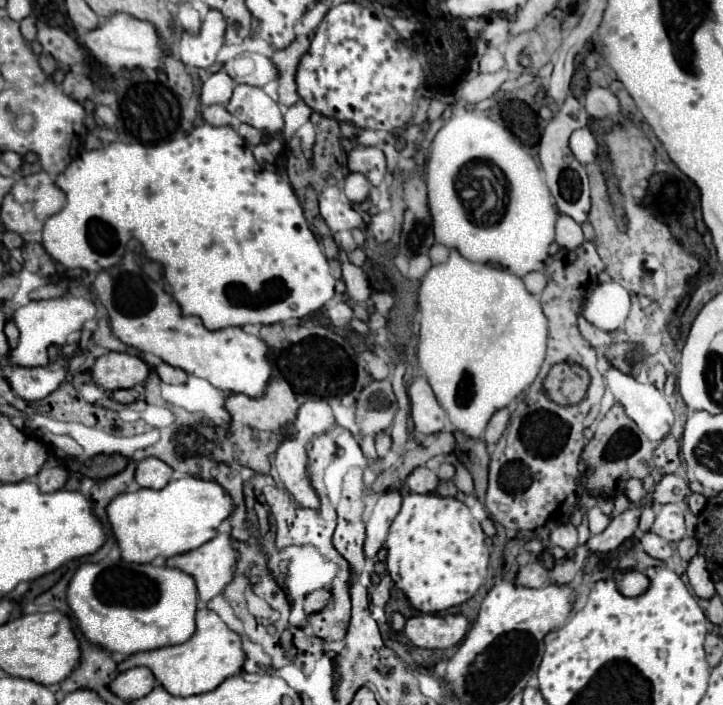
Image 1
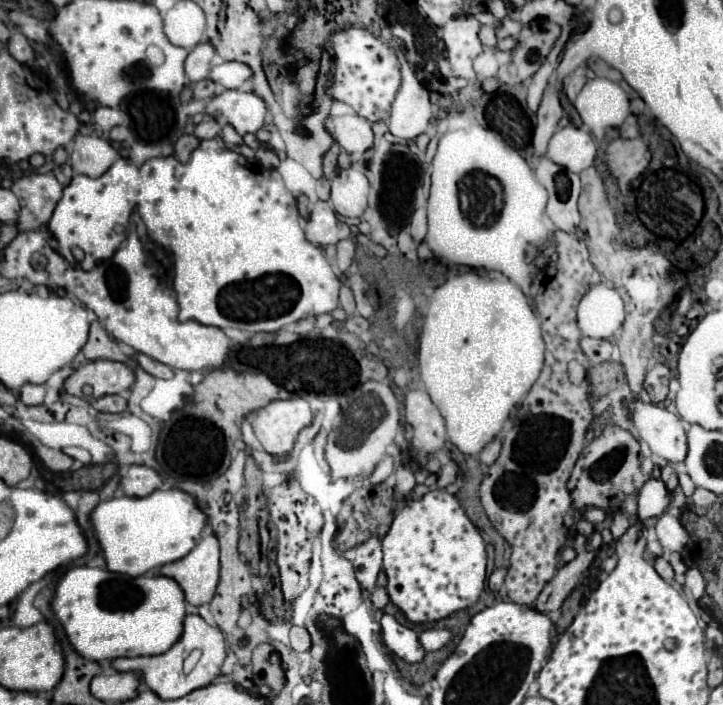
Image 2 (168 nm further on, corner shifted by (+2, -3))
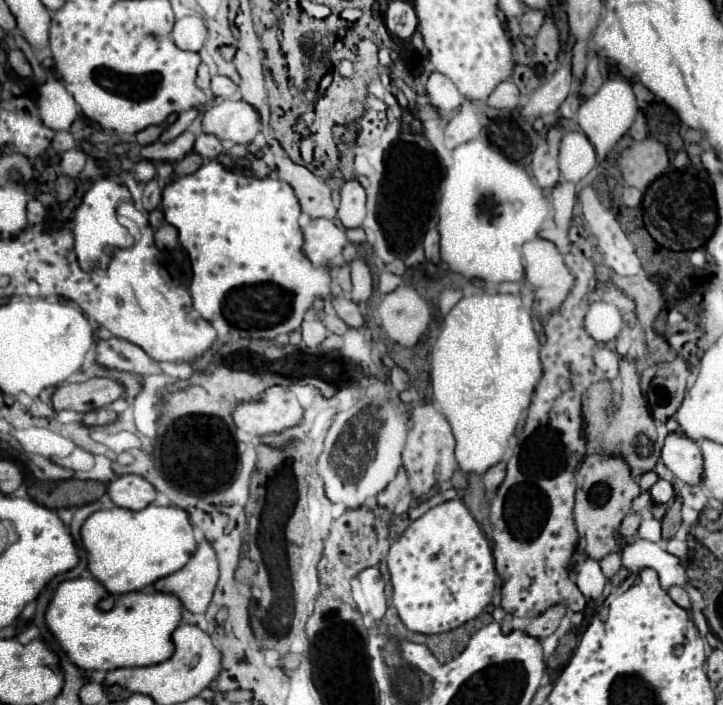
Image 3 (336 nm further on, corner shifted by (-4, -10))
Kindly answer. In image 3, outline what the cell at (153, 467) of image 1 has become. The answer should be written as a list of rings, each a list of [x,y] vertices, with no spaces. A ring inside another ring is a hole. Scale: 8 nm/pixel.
[[[122,475],[108,483],[108,495],[116,507],[140,511],[156,499],[156,489],[140,475]]]

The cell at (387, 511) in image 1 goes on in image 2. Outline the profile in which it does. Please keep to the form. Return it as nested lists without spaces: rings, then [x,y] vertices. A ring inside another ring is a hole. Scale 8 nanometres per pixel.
[[[370,536],[364,544],[352,550],[352,566],[360,586],[364,590],[372,590],[376,586],[378,572],[382,570],[382,548],[378,536]]]

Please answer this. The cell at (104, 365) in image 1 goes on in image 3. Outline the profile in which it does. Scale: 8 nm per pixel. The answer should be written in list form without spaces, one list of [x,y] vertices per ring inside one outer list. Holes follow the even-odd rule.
[[[94,377],[84,383],[64,383],[56,389],[52,395],[52,407],[56,411],[72,409],[80,413],[88,413],[100,407],[110,405],[112,401],[120,399],[124,395],[124,385],[106,379],[106,377]]]

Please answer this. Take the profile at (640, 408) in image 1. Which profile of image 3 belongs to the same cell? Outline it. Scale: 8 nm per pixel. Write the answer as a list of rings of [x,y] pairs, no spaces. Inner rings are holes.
[[[674,431],[666,435],[660,459],[680,481],[688,485],[700,483],[702,453],[698,443],[688,439],[684,433]]]

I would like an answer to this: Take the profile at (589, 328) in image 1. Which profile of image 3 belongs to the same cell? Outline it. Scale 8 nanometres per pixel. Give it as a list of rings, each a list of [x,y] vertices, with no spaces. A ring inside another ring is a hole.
[[[600,347],[594,353],[594,365],[606,375],[606,379],[614,381],[618,377],[618,363],[620,363],[620,355],[616,351],[610,351],[606,347]]]

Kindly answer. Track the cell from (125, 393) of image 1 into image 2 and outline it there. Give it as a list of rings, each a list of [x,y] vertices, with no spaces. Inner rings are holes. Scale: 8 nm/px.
[[[102,396],[92,402],[92,408],[98,412],[124,412],[126,410],[126,400],[122,396]]]

